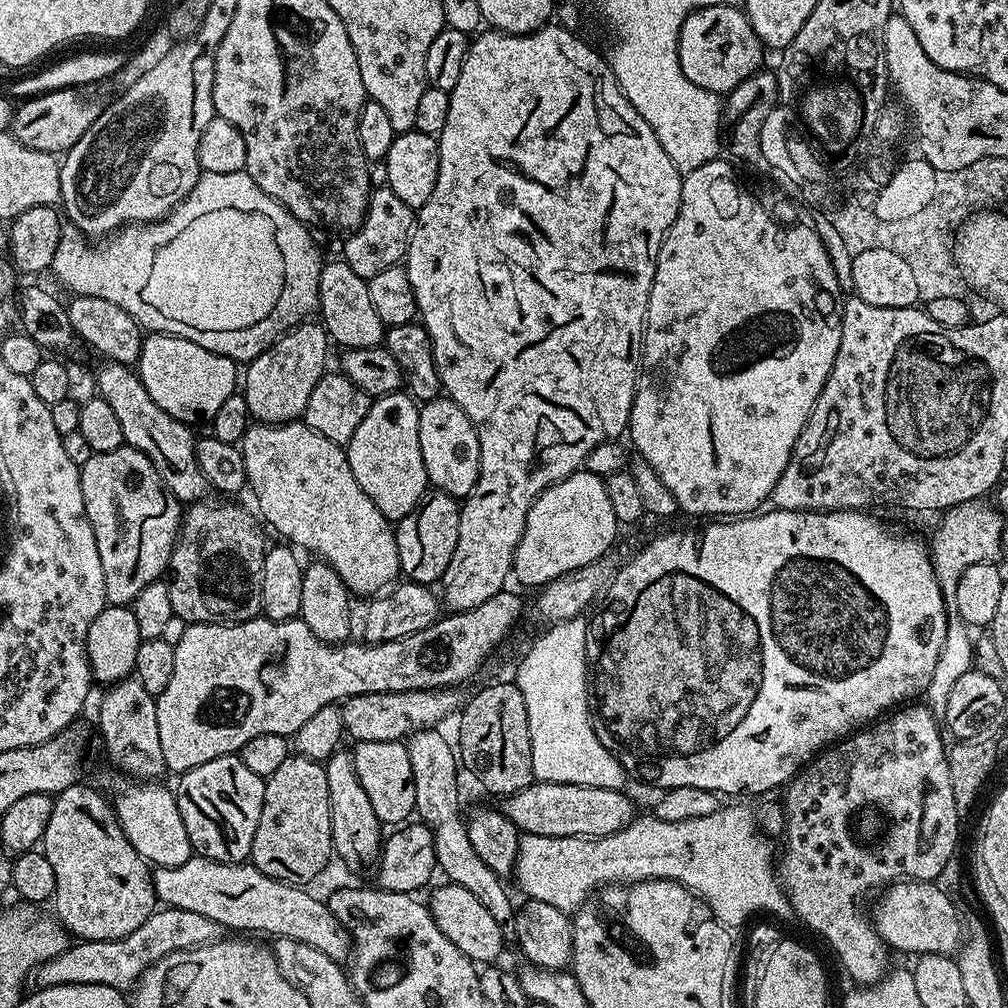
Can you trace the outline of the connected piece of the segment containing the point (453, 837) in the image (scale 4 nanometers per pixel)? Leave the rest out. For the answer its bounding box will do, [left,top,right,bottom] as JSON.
[406,728,514,926]

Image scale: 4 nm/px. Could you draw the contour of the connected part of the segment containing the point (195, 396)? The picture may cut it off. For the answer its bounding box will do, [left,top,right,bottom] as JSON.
[138,332,238,426]

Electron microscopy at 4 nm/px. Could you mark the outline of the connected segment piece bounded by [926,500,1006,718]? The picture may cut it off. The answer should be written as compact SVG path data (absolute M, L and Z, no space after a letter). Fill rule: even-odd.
M971 500L965 504L959 504L947 509L943 513L944 521L940 529L933 534L930 544L932 568L940 583L940 589L944 595L944 607L948 609L948 625L946 626L946 642L942 646L942 654L938 658L936 672L932 675L932 681L926 689L926 707L931 710L933 716L943 717L946 710L946 702L950 702L950 690L954 690L958 678L962 674L973 671L974 668L974 636L964 619L958 614L954 602L954 590L958 586L958 578L962 578L962 570L971 564L991 564L999 561L1002 554L1002 534L1006 531L1005 517L999 508L991 503Z

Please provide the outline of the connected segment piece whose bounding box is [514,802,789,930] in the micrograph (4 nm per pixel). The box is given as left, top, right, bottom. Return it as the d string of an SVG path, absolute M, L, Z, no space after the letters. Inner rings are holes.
M732 802L729 808L720 806L706 817L686 821L662 821L655 814L637 815L626 827L609 836L545 836L521 835L520 849L514 869L514 881L527 899L548 902L567 914L584 907L588 896L597 890L614 884L636 884L640 880L673 880L689 888L700 897L716 917L719 924L736 930L743 920L748 920L756 911L773 912L780 916L789 911L788 898L780 886L777 869L774 867L773 841L758 831L758 816L747 808L747 803Z

